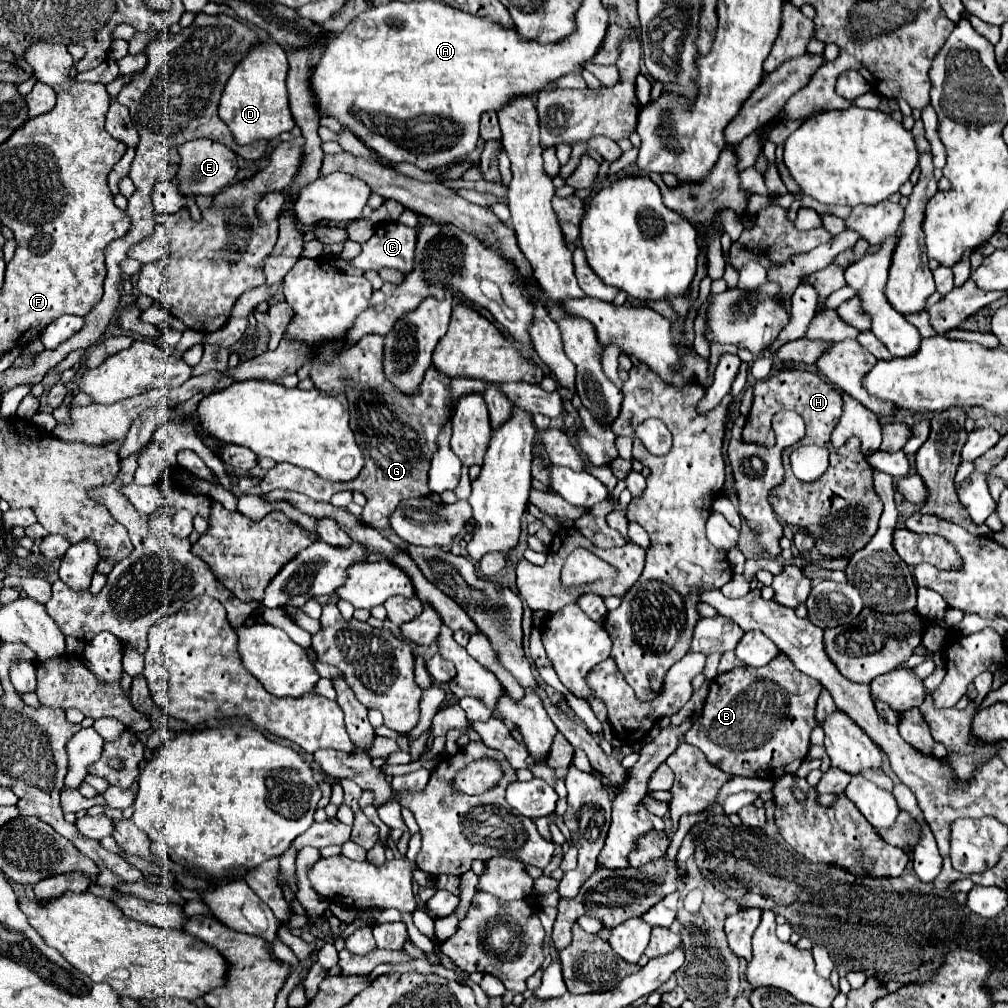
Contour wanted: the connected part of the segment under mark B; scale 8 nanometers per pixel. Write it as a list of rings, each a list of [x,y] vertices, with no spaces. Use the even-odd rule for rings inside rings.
[[[780,654],[770,666],[762,668],[734,668],[726,674],[718,674],[712,684],[710,692],[702,710],[702,716],[690,732],[686,734],[686,742],[700,748],[708,762],[728,776],[746,776],[746,778],[770,778],[778,780],[782,774],[794,774],[800,764],[806,758],[806,752],[810,748],[810,732],[818,726],[814,708],[818,698],[818,686],[820,682],[814,682],[814,678],[802,674],[794,668],[794,664]]]

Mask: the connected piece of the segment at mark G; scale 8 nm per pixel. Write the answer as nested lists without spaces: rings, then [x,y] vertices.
[[[366,336],[358,344],[354,344],[350,350],[342,352],[340,358],[336,358],[330,364],[314,364],[310,366],[310,380],[316,384],[316,388],[324,392],[344,392],[350,402],[350,428],[356,434],[356,442],[360,450],[366,454],[362,474],[350,482],[326,482],[324,478],[318,478],[318,474],[310,474],[310,470],[302,470],[298,466],[290,464],[276,464],[272,470],[266,472],[266,476],[260,482],[260,492],[272,492],[272,490],[292,490],[310,496],[312,500],[318,502],[330,502],[330,496],[342,490],[356,490],[366,496],[366,506],[362,512],[362,520],[374,528],[386,528],[388,526],[388,516],[394,506],[402,498],[422,498],[430,490],[426,488],[426,478],[428,478],[428,468],[430,468],[430,458],[434,454],[434,436],[438,436],[438,426],[446,422],[446,410],[442,410],[442,398],[446,398],[446,382],[450,378],[446,374],[440,374],[436,368],[430,368],[426,372],[426,378],[422,386],[418,388],[418,394],[414,398],[402,398],[386,378],[382,378],[382,336]]]

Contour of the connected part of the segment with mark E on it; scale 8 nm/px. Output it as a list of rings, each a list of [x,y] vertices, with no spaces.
[[[198,138],[198,140],[182,144],[180,158],[182,158],[182,164],[178,170],[178,182],[180,182],[178,188],[188,198],[192,198],[192,194],[208,194],[210,196],[216,190],[224,190],[238,172],[236,154],[228,146],[208,140],[208,138]]]

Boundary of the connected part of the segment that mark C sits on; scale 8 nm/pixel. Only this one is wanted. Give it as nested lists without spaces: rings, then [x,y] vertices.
[[[380,222],[374,236],[362,244],[362,252],[354,258],[354,266],[360,270],[394,268],[404,276],[414,268],[416,228],[408,228],[400,222]]]

